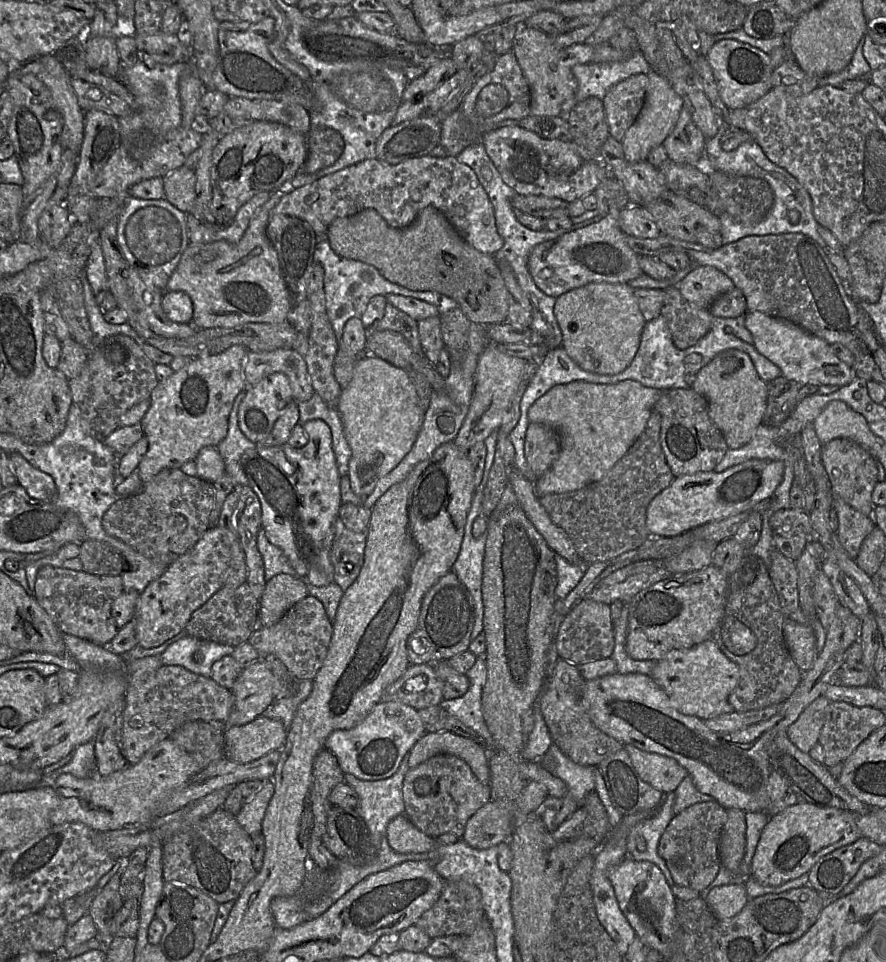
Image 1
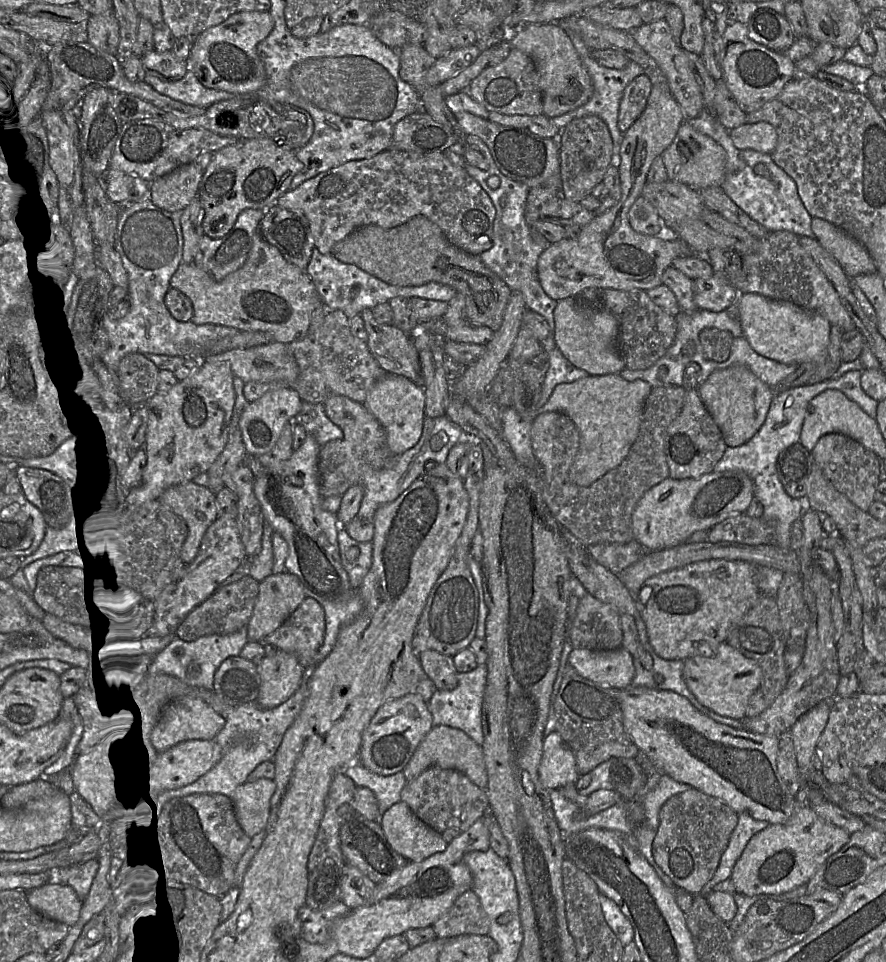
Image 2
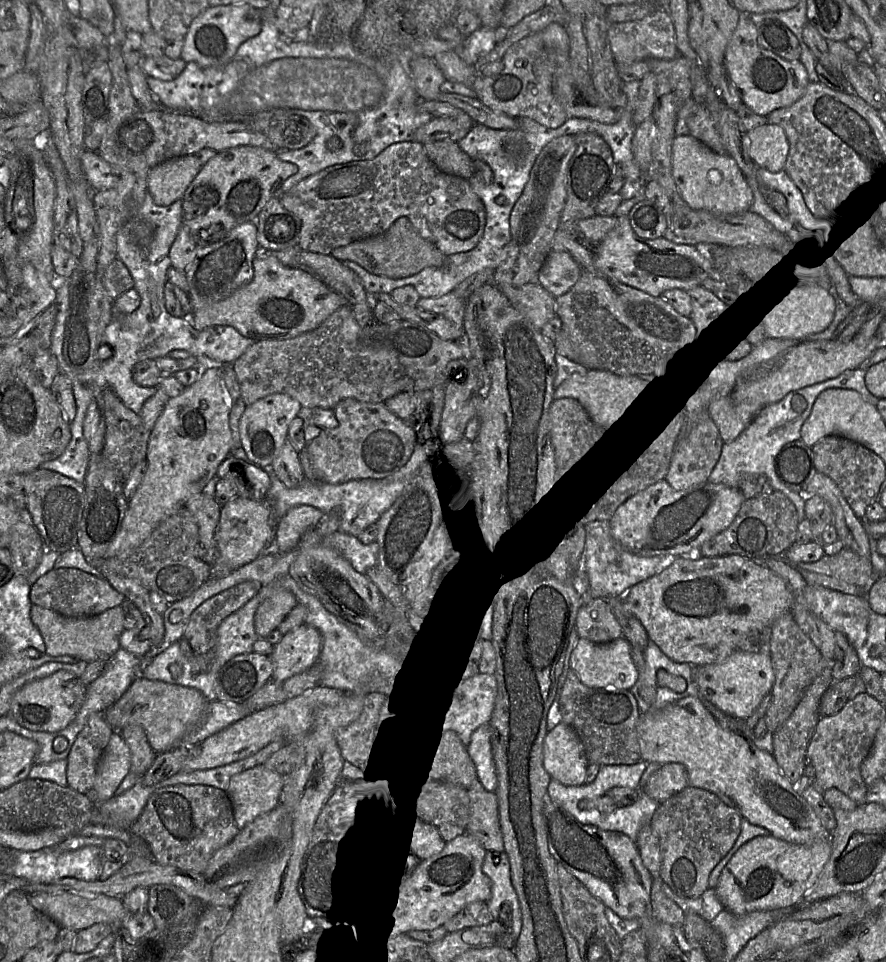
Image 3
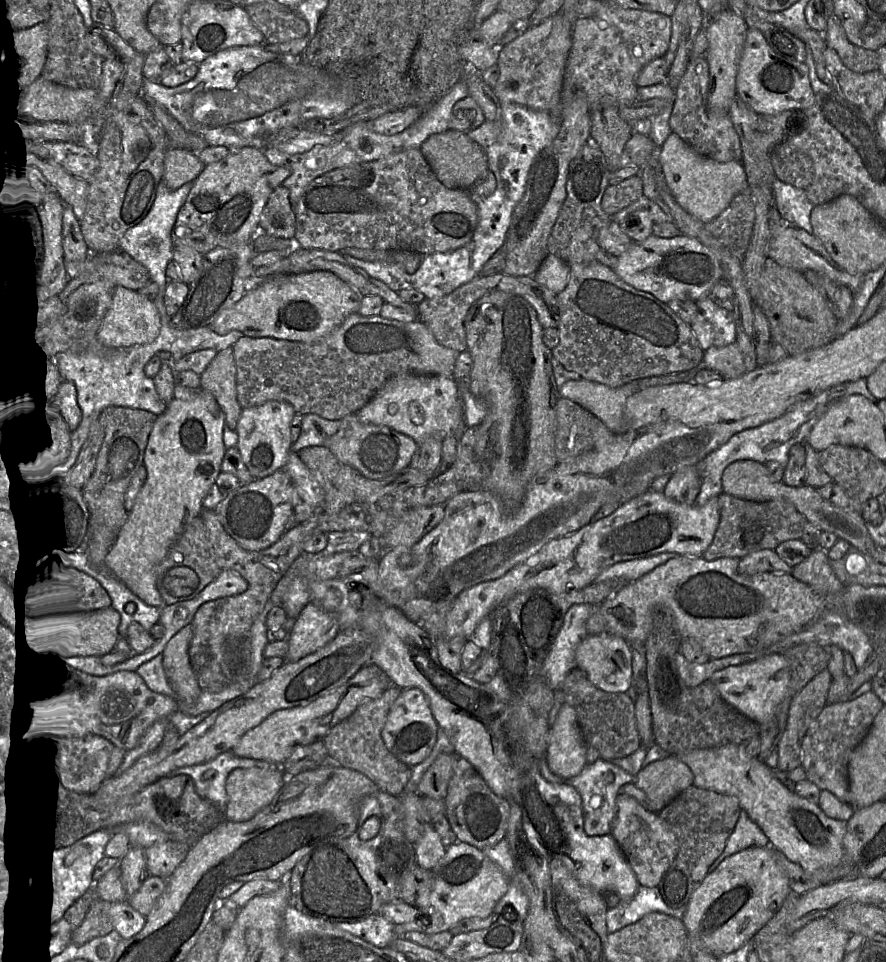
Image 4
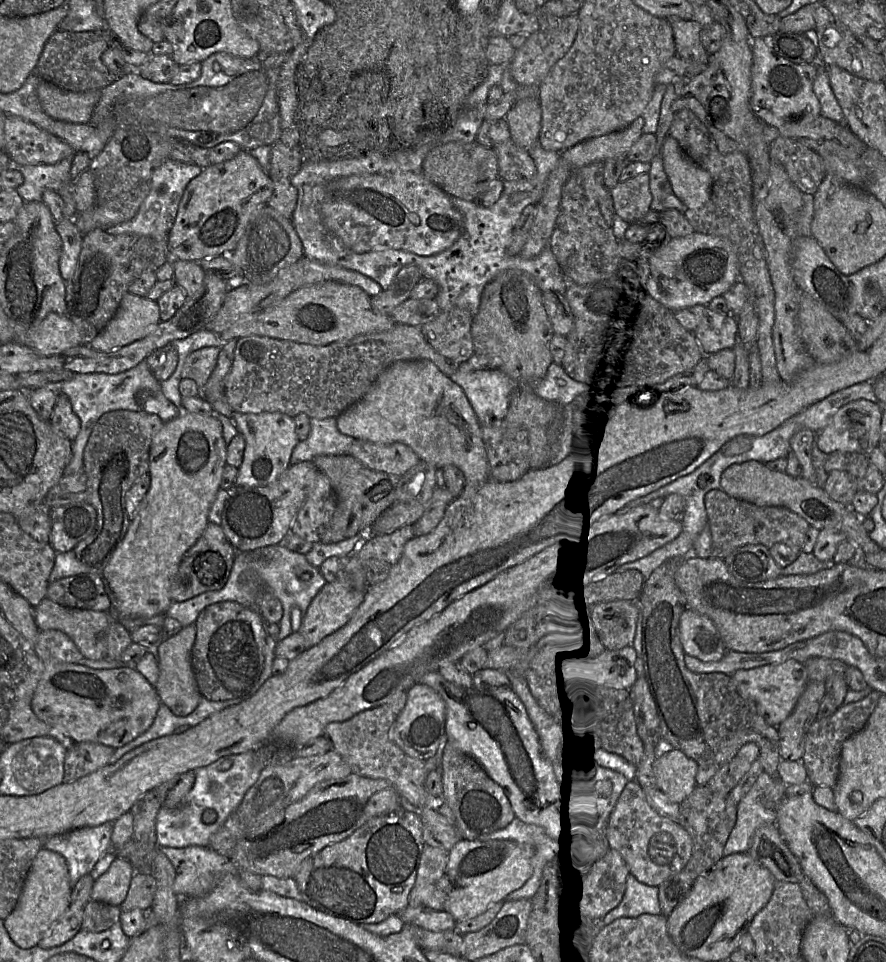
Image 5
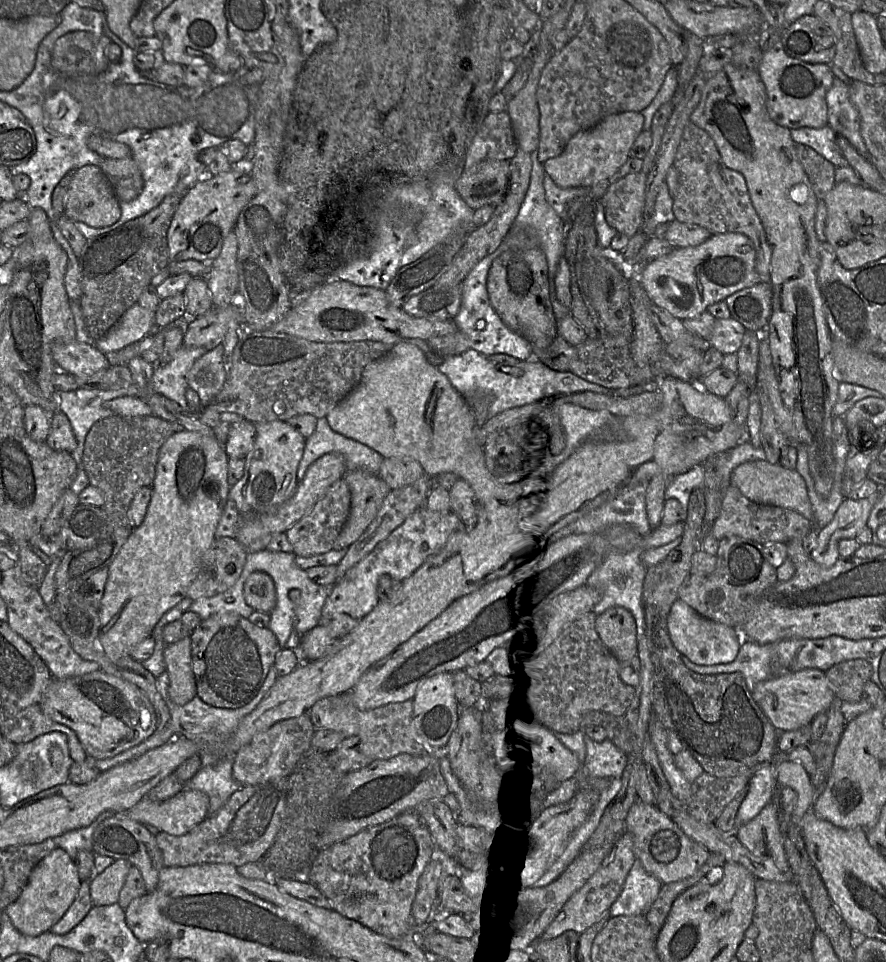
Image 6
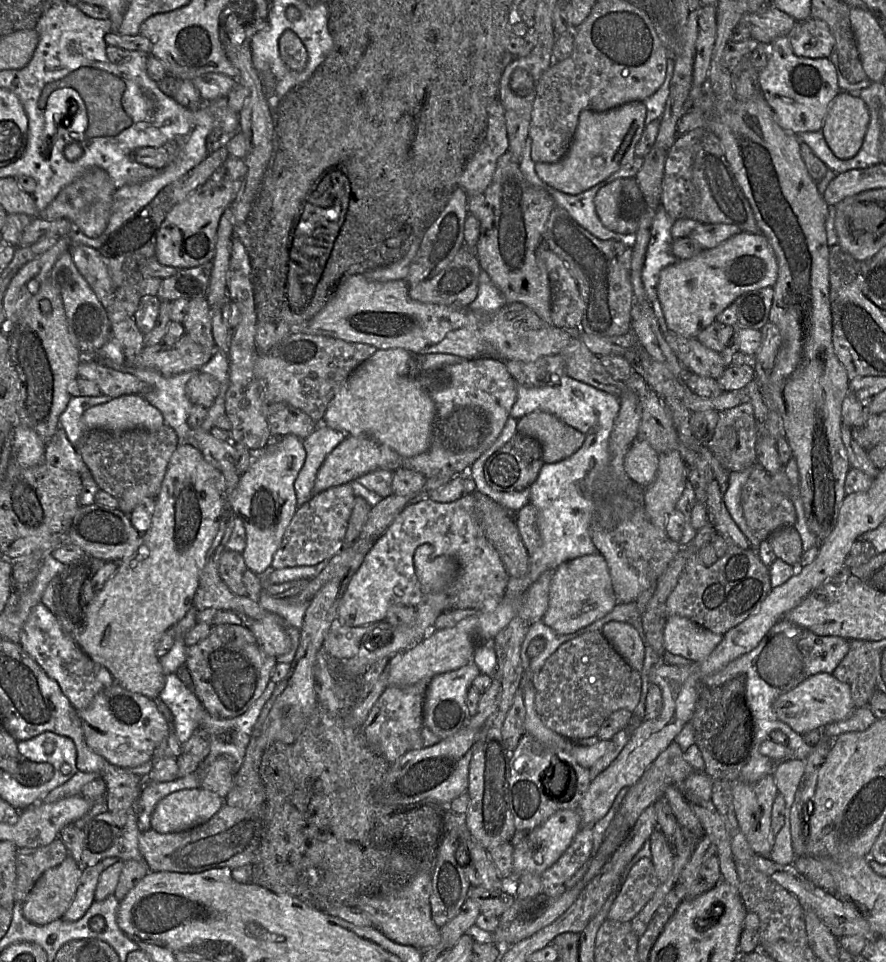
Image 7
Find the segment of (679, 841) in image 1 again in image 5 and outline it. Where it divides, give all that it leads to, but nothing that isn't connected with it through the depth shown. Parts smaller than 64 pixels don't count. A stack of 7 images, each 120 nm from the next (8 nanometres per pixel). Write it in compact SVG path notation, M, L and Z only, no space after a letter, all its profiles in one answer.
M697 785L692 793L680 803L680 820L678 823L690 834L693 850L686 866L658 886L662 915L668 917L688 896L695 880L723 857L726 842L736 823L737 808L738 804L734 803L729 796L716 794L706 786Z

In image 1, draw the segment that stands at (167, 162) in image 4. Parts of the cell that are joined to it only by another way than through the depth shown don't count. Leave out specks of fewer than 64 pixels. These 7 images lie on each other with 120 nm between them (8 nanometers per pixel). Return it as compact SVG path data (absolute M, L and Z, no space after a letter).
M182 166L163 177L164 198L187 214L195 203L195 184L195 172Z

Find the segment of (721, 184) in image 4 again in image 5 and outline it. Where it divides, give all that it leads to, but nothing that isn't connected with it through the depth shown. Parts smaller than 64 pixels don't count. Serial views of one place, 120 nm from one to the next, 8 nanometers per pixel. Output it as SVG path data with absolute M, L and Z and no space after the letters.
M667 135L660 150L673 194L682 210L698 210L710 198L710 174L691 160L673 137Z

